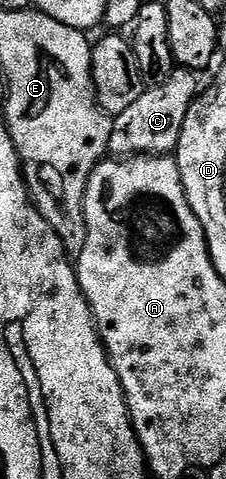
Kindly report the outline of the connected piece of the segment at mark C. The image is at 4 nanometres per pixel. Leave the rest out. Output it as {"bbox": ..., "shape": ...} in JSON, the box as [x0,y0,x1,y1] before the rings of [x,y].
{"bbox":[109,67,200,159],"shape":[[[178,67],[172,75],[168,75],[168,79],[164,79],[164,83],[149,86],[140,95],[140,99],[128,107],[128,111],[113,118],[114,130],[109,152],[118,159],[135,155],[173,154],[178,148],[180,131],[184,127],[190,105],[200,92],[198,77],[195,70]]]}

